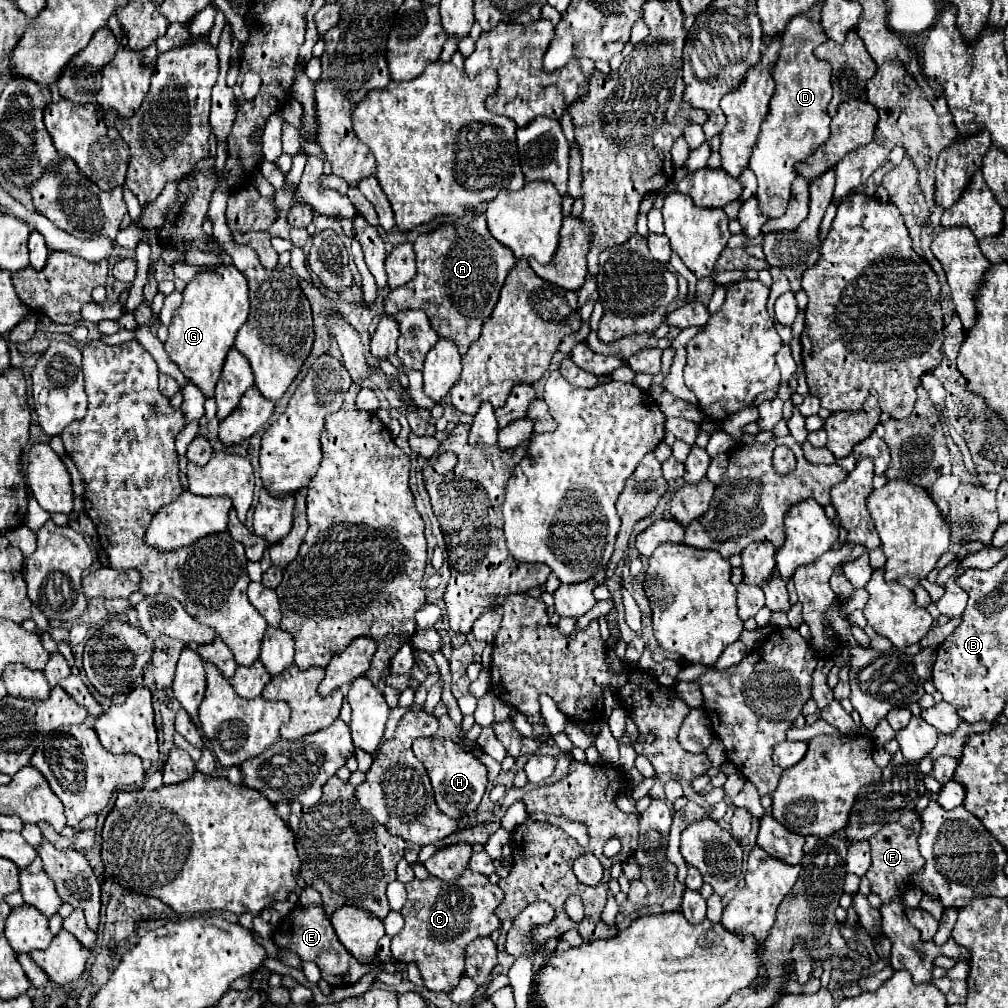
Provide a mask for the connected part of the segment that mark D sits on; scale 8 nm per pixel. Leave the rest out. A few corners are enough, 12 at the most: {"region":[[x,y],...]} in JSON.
{"region":[[794,16],[750,156],[756,198],[782,216],[794,164],[830,138],[822,24]]}

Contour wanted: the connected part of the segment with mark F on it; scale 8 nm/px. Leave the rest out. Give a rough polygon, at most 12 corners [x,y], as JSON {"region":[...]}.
{"region":[[904,812],[872,836],[870,888],[882,904],[924,866],[920,816]]}

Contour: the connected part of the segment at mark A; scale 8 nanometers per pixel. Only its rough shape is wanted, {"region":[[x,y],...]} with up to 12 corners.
{"region":[[484,216],[414,242],[416,280],[384,310],[426,312],[460,356],[492,316],[512,252]]}

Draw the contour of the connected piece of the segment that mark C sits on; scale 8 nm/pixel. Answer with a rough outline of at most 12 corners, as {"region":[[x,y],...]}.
{"region":[[466,870],[406,884],[392,956],[450,992],[504,892]]}

